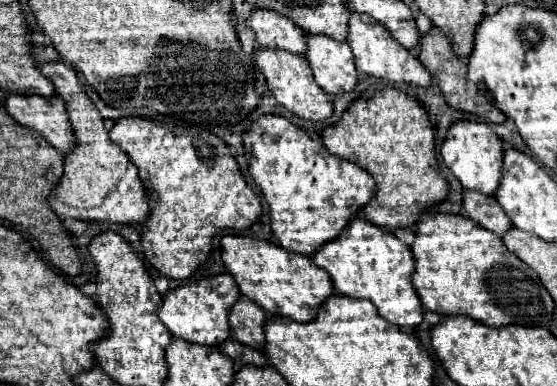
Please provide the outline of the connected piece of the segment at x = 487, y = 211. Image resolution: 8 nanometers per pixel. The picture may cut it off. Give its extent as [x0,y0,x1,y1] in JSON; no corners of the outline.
[463,189,511,235]

